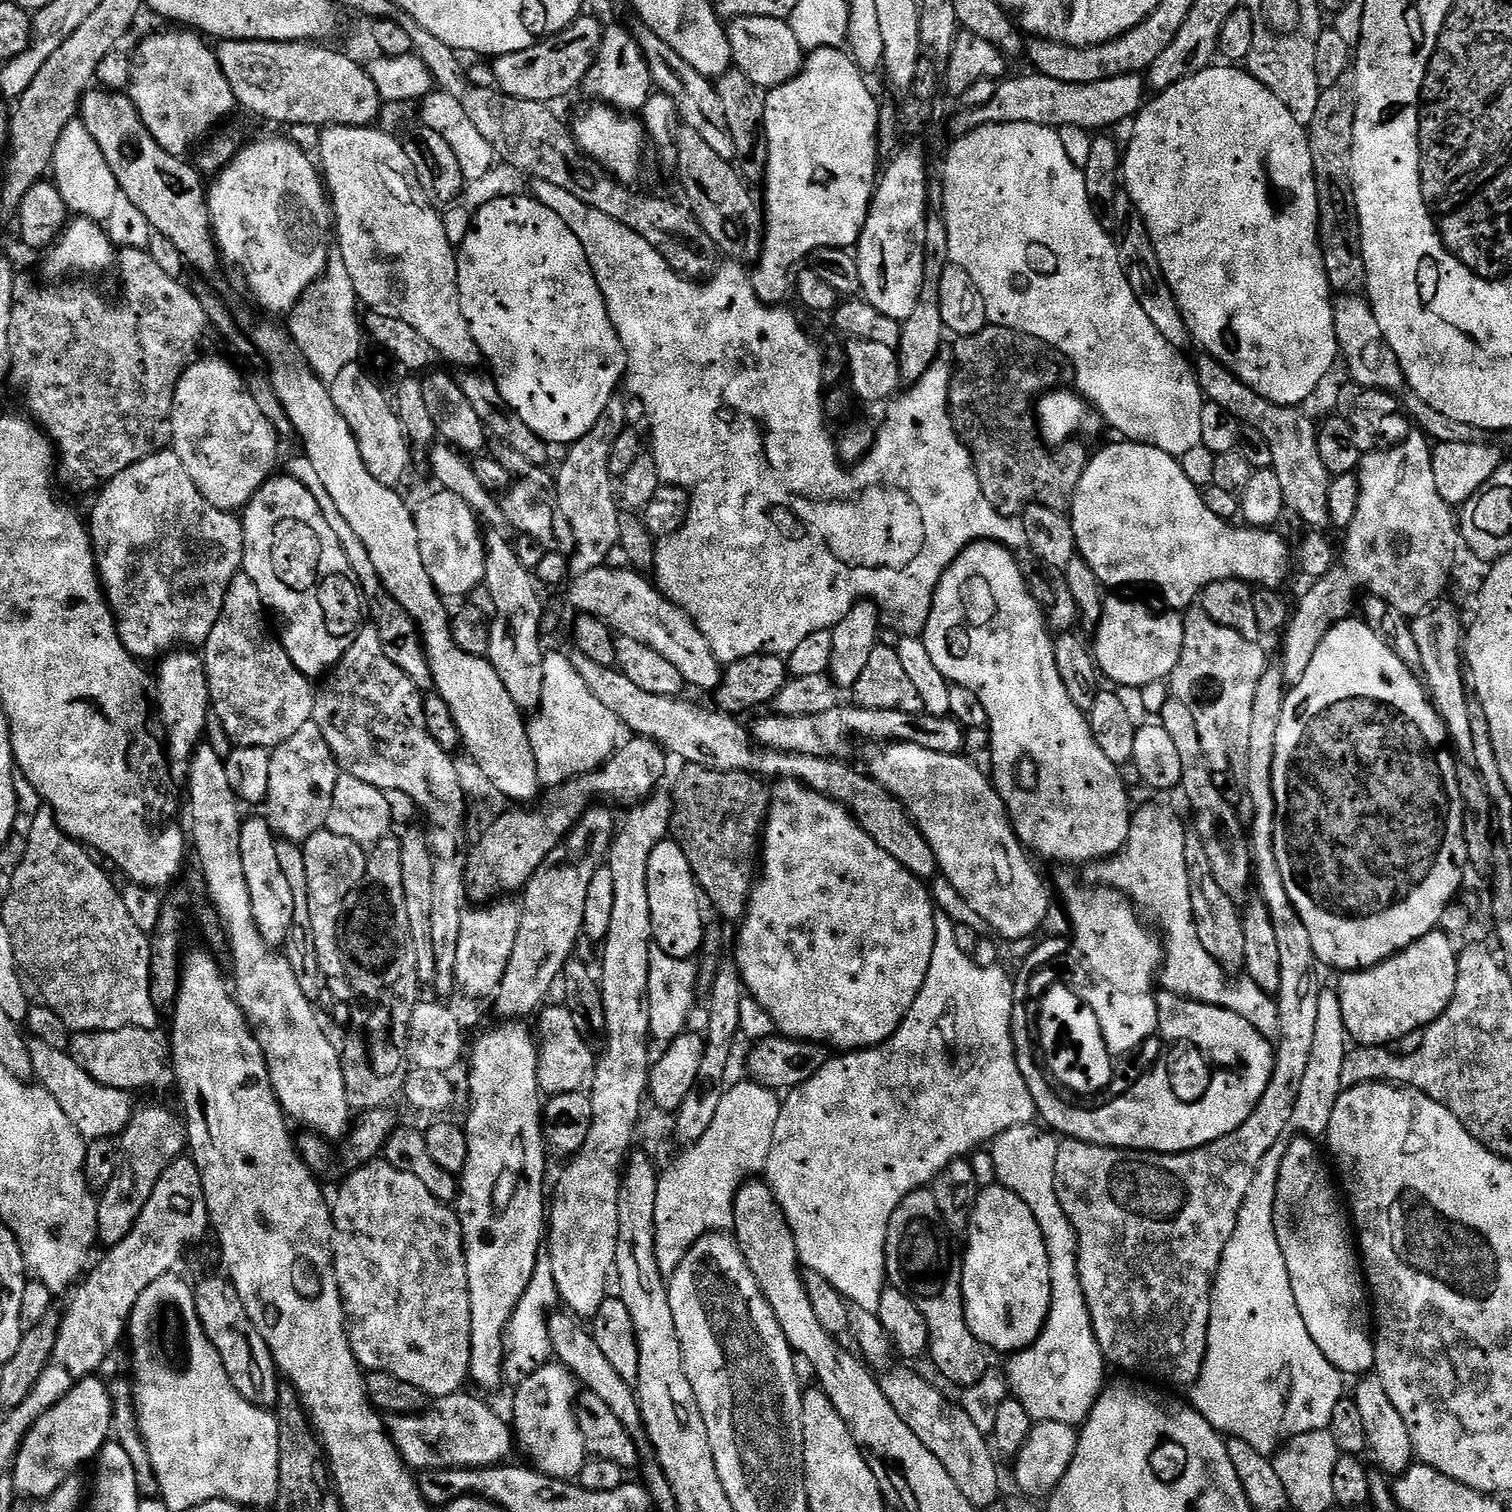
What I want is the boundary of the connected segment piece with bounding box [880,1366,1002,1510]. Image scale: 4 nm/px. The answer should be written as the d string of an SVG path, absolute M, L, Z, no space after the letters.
M889 1367L880 1380L880 1388L886 1398L890 1398L890 1406L894 1406L898 1418L918 1434L918 1442L922 1442L922 1446L946 1466L946 1474L958 1482L958 1490L966 1494L968 1501L978 1510L988 1509L1002 1496L1000 1476L996 1473L997 1457L990 1447L989 1437L970 1422L970 1414L966 1414L959 1403L952 1401L951 1404L930 1381L923 1380L908 1368L896 1367Z

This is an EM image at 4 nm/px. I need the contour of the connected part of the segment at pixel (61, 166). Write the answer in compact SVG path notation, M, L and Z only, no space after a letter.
M72 120L70 126L62 130L62 138L58 138L58 146L54 150L50 176L62 194L69 213L97 222L110 218L110 210L113 209L114 198L120 193L120 187L114 178L114 170L110 170L102 150L98 150L98 142L94 142L83 120Z

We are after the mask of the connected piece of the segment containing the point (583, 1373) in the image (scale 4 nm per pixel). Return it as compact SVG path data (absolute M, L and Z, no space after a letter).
M556 1310L549 1315L548 1333L552 1339L552 1356L565 1368L569 1368L587 1391L598 1394L598 1398L602 1398L602 1402L610 1406L610 1411L618 1417L618 1422L622 1422L622 1426L626 1426L626 1430L634 1438L641 1453L651 1453L652 1443L649 1442L648 1432L644 1428L640 1402L633 1385L627 1384L614 1371L614 1365L602 1355L602 1349L598 1347L598 1342L594 1342L591 1331L585 1325L583 1328L579 1323L583 1324L567 1310Z

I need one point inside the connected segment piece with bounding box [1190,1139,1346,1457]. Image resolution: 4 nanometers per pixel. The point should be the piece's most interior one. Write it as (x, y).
(1264, 1382)

